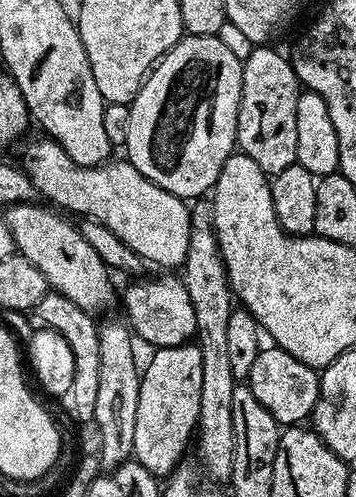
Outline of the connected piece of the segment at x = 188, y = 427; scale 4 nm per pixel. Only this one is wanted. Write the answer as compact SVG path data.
M194 342L171 348L154 348L152 354L154 357L147 364L145 361L140 372L133 459L152 475L166 478L183 463L182 455L195 439L204 366L202 349Z

